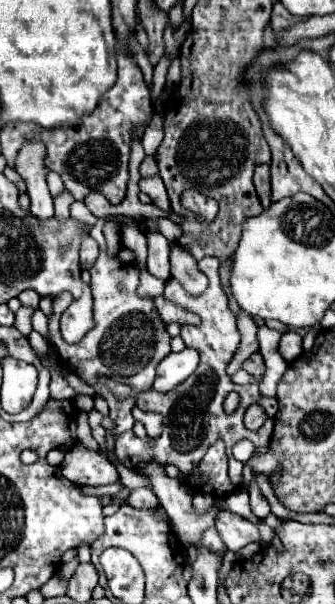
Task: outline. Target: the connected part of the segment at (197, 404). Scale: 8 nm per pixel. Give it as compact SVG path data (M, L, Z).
M203 258L199 262L199 270L203 274L207 274L207 278L209 278L209 286L203 294L191 296L179 286L179 282L175 282L175 278L169 278L165 284L163 296L165 296L165 300L169 300L185 310L191 310L193 314L197 314L201 318L201 324L197 324L197 326L191 326L191 324L181 326L181 338L185 340L185 346L197 348L201 354L201 362L199 362L197 370L185 382L181 382L175 390L171 390L171 392L145 390L145 392L137 394L135 404L141 410L159 412L163 416L163 432L157 438L145 438L145 440L135 436L133 430L123 432L117 436L115 452L117 452L119 460L129 468L141 466L143 462L147 462L147 458L159 458L159 462L175 464L175 466L179 466L181 474L189 476L195 470L195 466L201 462L203 454L207 452L207 448L211 444L225 442L225 448L229 454L229 478L235 486L241 486L243 462L239 462L231 456L231 446L239 440L245 440L245 438L251 440L253 444L269 444L271 432L273 432L273 422L265 422L263 430L257 430L257 432L251 432L243 426L243 414L245 414L247 406L251 406L255 402L255 398L241 398L239 410L235 414L225 414L225 410L223 410L225 396L231 390L239 390L237 384L231 382L231 378L225 370L239 346L241 336L237 330L235 314L229 310L227 296L221 288L221 282L219 282L219 260L217 258Z

